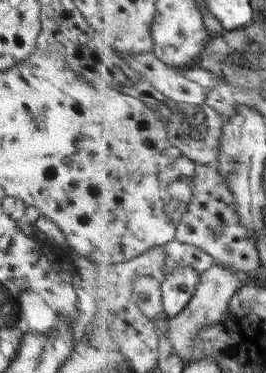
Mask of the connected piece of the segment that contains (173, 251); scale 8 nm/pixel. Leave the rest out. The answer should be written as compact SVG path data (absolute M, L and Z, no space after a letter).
M177 239L164 245L167 251L167 267L164 271L171 272L178 266L194 266L200 273L204 273L217 263L213 255L207 254L195 245L185 244Z

